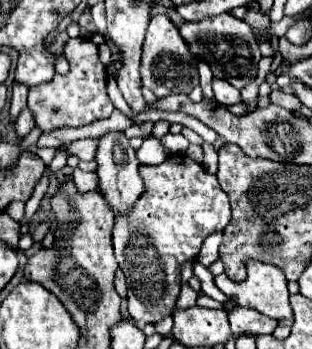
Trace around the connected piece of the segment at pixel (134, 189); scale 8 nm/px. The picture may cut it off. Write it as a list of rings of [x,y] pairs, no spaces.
[[[117,131],[117,133],[105,133],[105,135],[101,135],[95,161],[97,161],[99,183],[103,183],[103,195],[105,195],[107,203],[113,207],[115,213],[127,213],[127,209],[141,195],[143,181],[139,179],[139,173],[137,173],[139,163],[135,159],[135,151],[131,149],[129,139],[125,137],[125,133]]]

